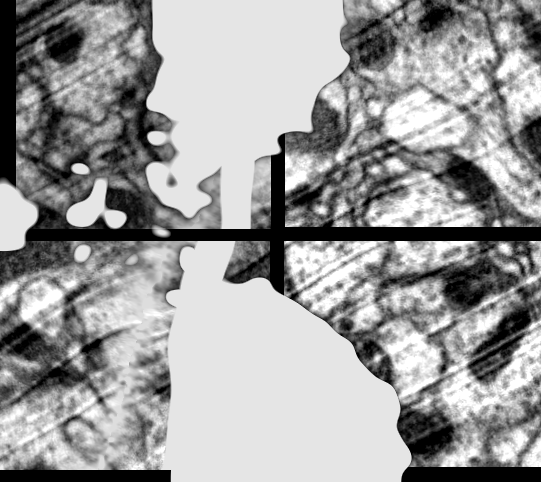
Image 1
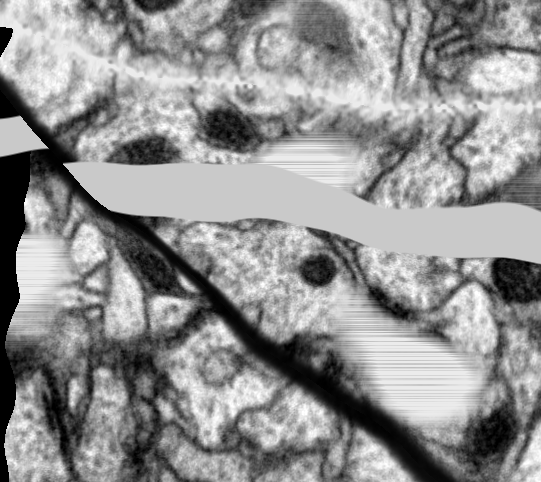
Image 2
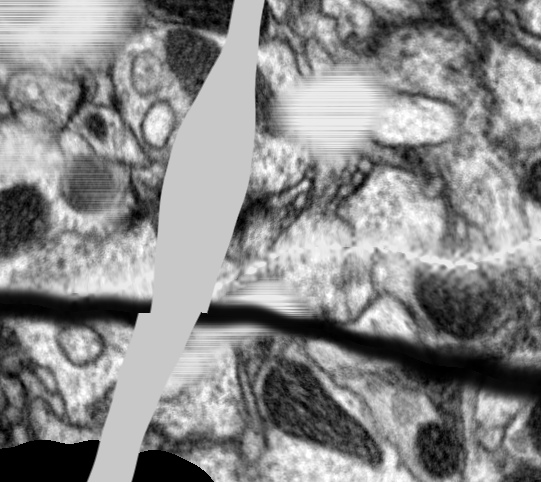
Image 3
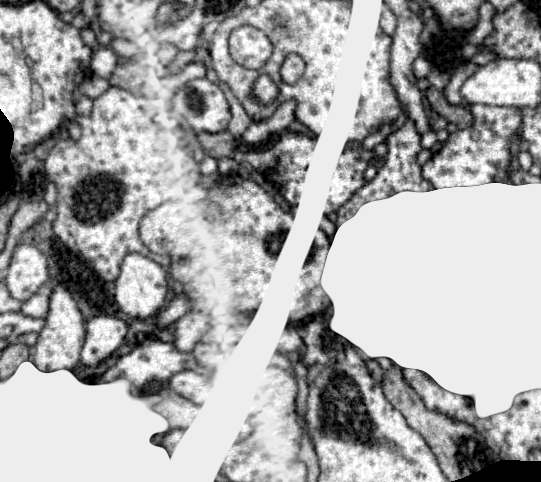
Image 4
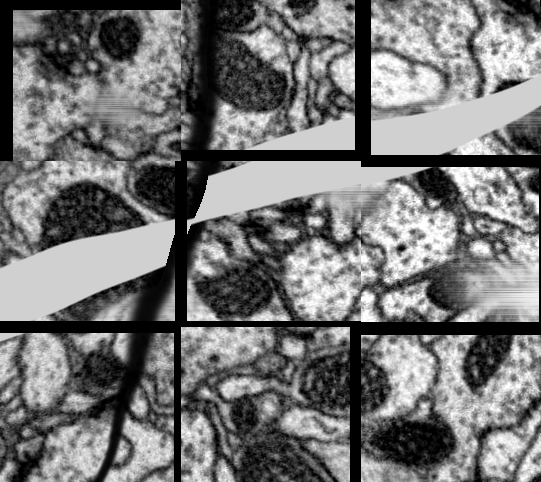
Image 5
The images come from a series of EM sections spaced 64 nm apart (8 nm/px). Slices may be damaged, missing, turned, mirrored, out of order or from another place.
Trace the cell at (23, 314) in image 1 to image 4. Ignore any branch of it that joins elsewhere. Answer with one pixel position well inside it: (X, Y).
(141, 289)

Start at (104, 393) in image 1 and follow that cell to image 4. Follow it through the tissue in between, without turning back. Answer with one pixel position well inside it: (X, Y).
(190, 327)

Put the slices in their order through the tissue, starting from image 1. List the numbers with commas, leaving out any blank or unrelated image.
1, 5, 3, 2, 4

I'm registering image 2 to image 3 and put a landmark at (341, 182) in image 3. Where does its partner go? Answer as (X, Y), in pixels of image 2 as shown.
(451, 121)

